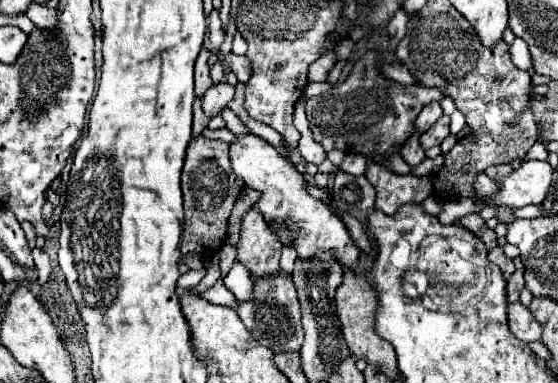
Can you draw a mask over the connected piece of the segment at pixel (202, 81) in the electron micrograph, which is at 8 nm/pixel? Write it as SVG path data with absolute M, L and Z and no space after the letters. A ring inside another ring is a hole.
M203 49L197 57L197 63L195 63L195 95L197 97L203 97L205 91L213 85L211 77L209 77L209 65L207 65L207 57L211 53L207 49Z

